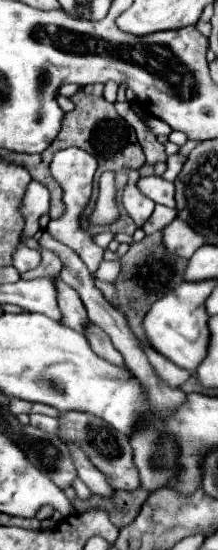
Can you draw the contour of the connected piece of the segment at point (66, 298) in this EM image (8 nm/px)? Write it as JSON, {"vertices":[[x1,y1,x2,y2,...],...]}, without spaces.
{"vertices":[[56,279,58,283,58,307,62,311,62,319,60,323,78,331,78,333,86,333,86,325,88,325,88,315,86,315,86,307,80,301,78,293,68,287,64,281]]}

